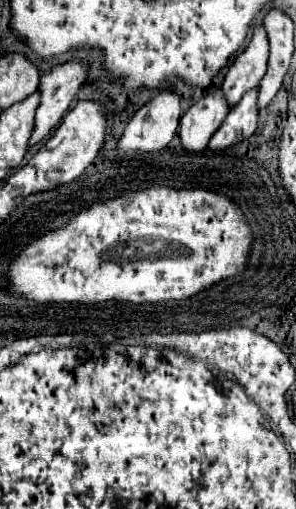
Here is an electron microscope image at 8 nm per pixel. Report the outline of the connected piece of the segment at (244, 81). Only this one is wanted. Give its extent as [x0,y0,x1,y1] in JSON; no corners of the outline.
[222,25,268,107]

